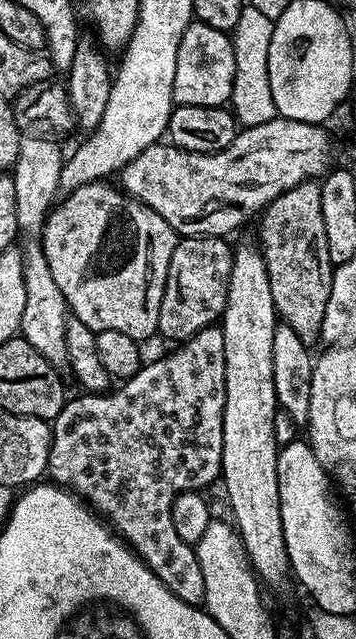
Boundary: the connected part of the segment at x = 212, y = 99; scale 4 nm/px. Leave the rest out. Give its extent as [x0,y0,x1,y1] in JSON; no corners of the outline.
[173,22,234,106]

